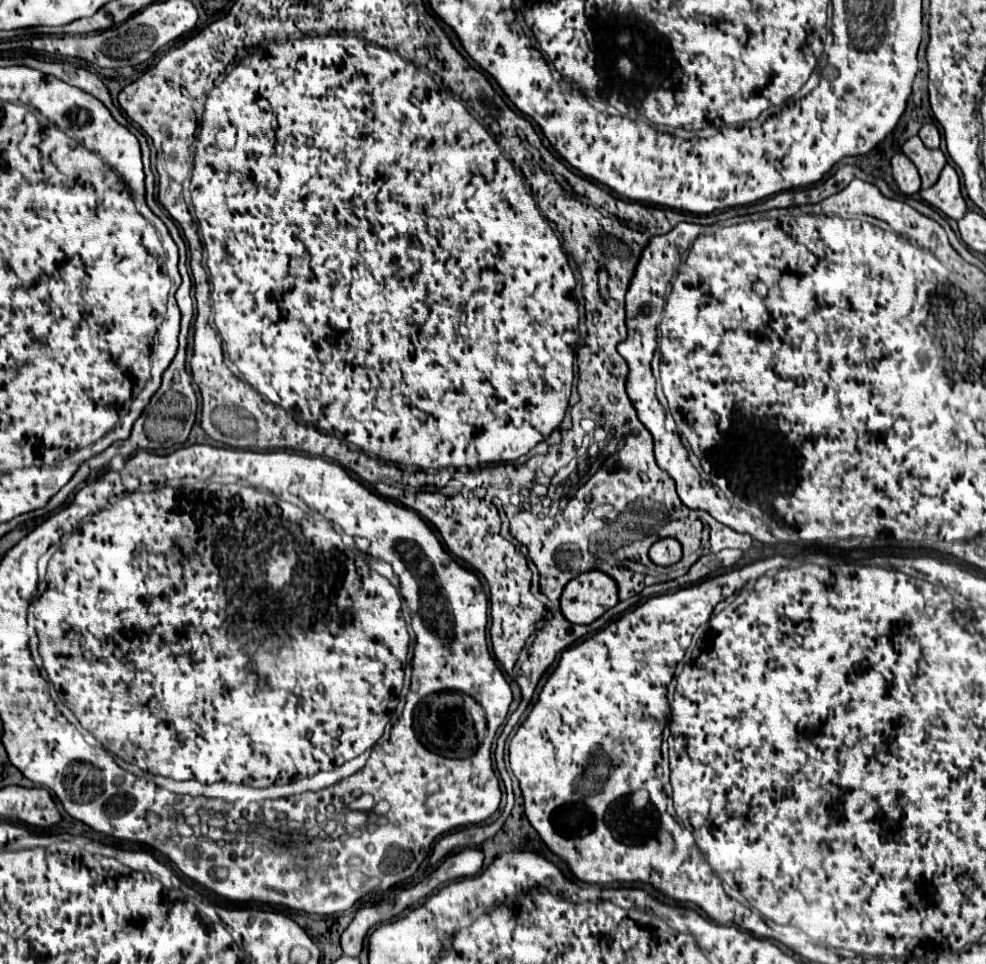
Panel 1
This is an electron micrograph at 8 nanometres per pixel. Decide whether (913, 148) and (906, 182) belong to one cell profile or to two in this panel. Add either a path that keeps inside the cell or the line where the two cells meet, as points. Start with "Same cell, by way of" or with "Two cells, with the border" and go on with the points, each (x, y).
Two cells, with the border (900, 151), (915, 164), (921, 177), (922, 189)

